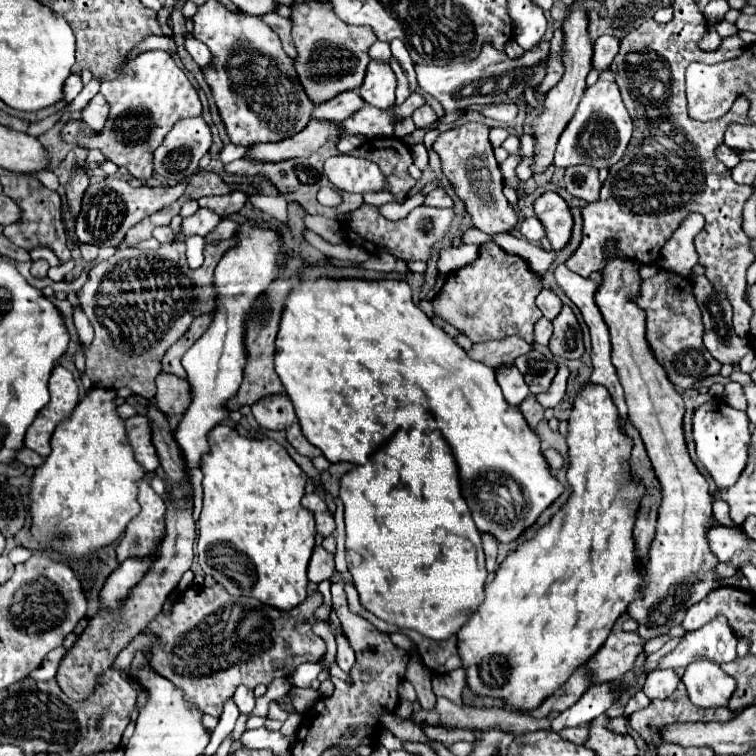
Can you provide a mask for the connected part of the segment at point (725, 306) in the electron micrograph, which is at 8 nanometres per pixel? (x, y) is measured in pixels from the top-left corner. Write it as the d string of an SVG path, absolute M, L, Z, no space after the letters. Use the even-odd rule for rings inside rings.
M700 275L692 281L692 287L694 287L694 295L696 295L696 303L702 311L702 323L704 323L704 345L706 349L710 351L710 355L714 359L718 359L720 363L730 363L730 365L738 365L740 359L752 351L752 345L746 341L746 339L740 339L736 333L734 333L734 327L732 327L732 305L728 301L728 297L722 293L722 291L714 291L714 287L710 285L710 281Z

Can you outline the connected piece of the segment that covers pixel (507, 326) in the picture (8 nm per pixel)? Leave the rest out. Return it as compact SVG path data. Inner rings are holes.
M488 241L480 245L476 261L446 277L440 293L432 301L432 307L436 317L454 325L474 343L504 339L508 335L518 335L526 343L534 343L534 323L542 317L534 299L542 289L542 281L532 275L522 257L510 255L496 243Z

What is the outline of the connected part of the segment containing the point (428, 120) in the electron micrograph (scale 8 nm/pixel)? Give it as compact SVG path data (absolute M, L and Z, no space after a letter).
M424 105L424 107L420 107L420 109L414 111L412 119L414 119L416 127L428 127L428 125L432 125L438 117L436 117L436 113L434 113L434 109L432 109L430 105Z

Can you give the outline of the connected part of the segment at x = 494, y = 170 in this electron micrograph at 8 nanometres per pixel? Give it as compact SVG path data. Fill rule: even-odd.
M466 123L462 127L454 127L446 133L440 133L432 149L440 157L440 169L444 177L454 187L454 193L464 201L466 211L472 219L472 227L480 229L486 235L512 233L518 225L518 213L512 209L512 205L506 201L502 193L504 179L498 161L494 159L488 131L490 127L482 123Z

